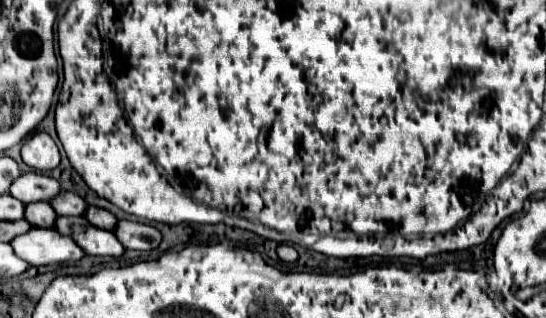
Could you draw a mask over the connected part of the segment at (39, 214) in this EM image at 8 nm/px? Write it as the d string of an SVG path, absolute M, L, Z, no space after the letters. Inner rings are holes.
M29 203L25 205L25 219L33 227L53 227L55 211L49 207L49 203Z

